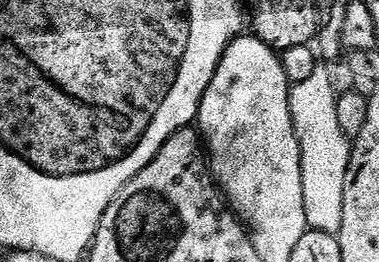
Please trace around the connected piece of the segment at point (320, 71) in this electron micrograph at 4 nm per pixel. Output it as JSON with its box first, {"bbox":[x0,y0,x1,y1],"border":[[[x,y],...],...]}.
{"bbox":[290,65,351,233],"border":[[[326,65],[315,66],[312,77],[290,89],[292,125],[300,145],[300,177],[304,185],[304,213],[311,231],[336,233],[344,221],[344,177],[348,173],[351,140],[340,129],[336,118],[338,95]]]}

